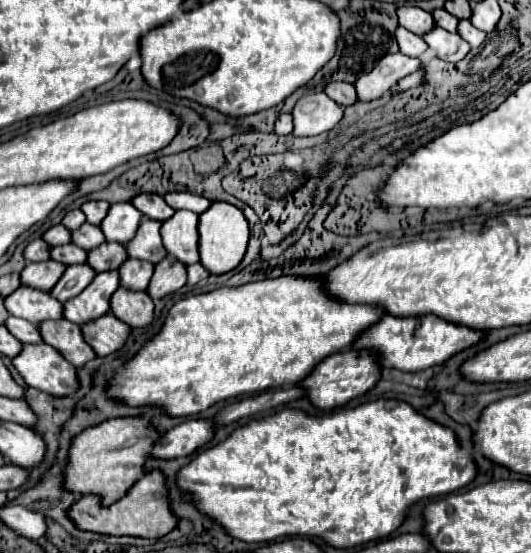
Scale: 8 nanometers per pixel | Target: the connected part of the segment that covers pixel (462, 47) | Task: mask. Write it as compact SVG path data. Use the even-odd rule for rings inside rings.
M434 27L434 31L424 33L422 39L424 39L424 41L428 43L428 47L436 53L436 57L442 59L442 61L456 63L456 61L464 59L466 53L470 51L470 45L464 43L464 39L462 39L460 35L442 31L440 27Z

